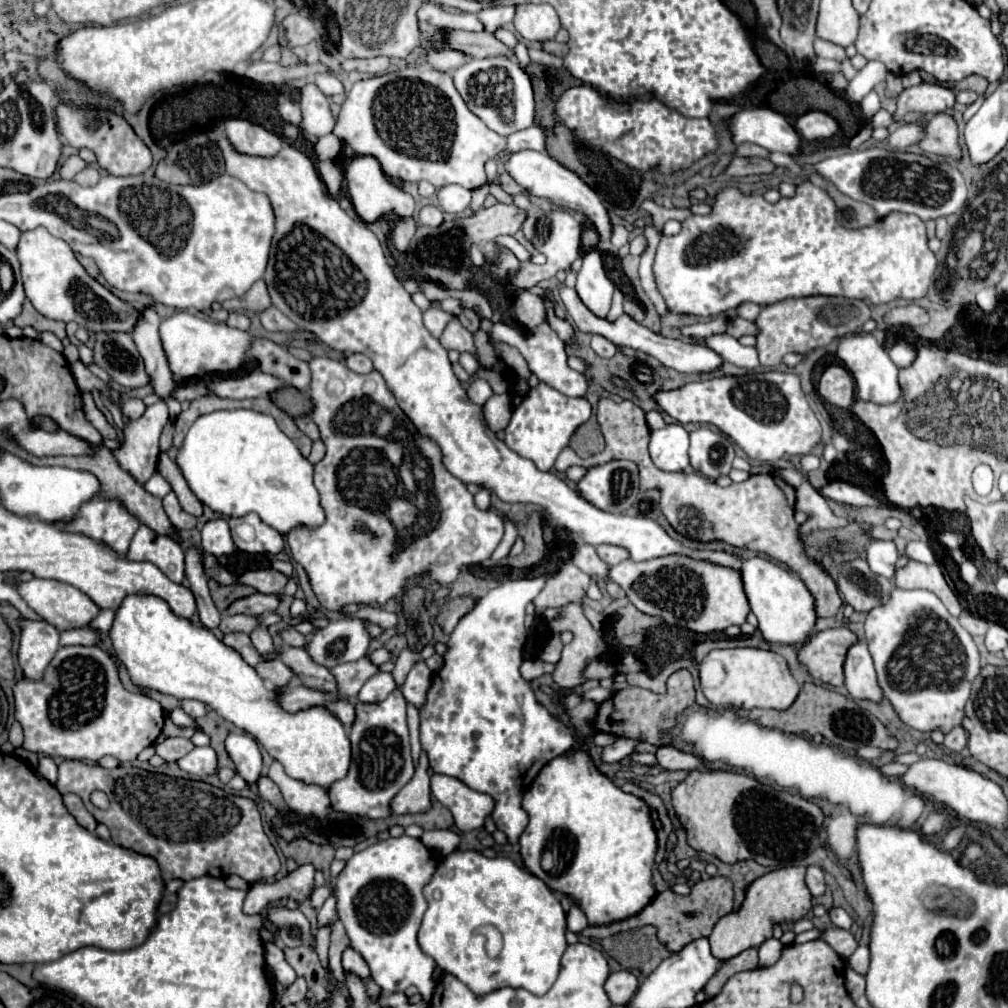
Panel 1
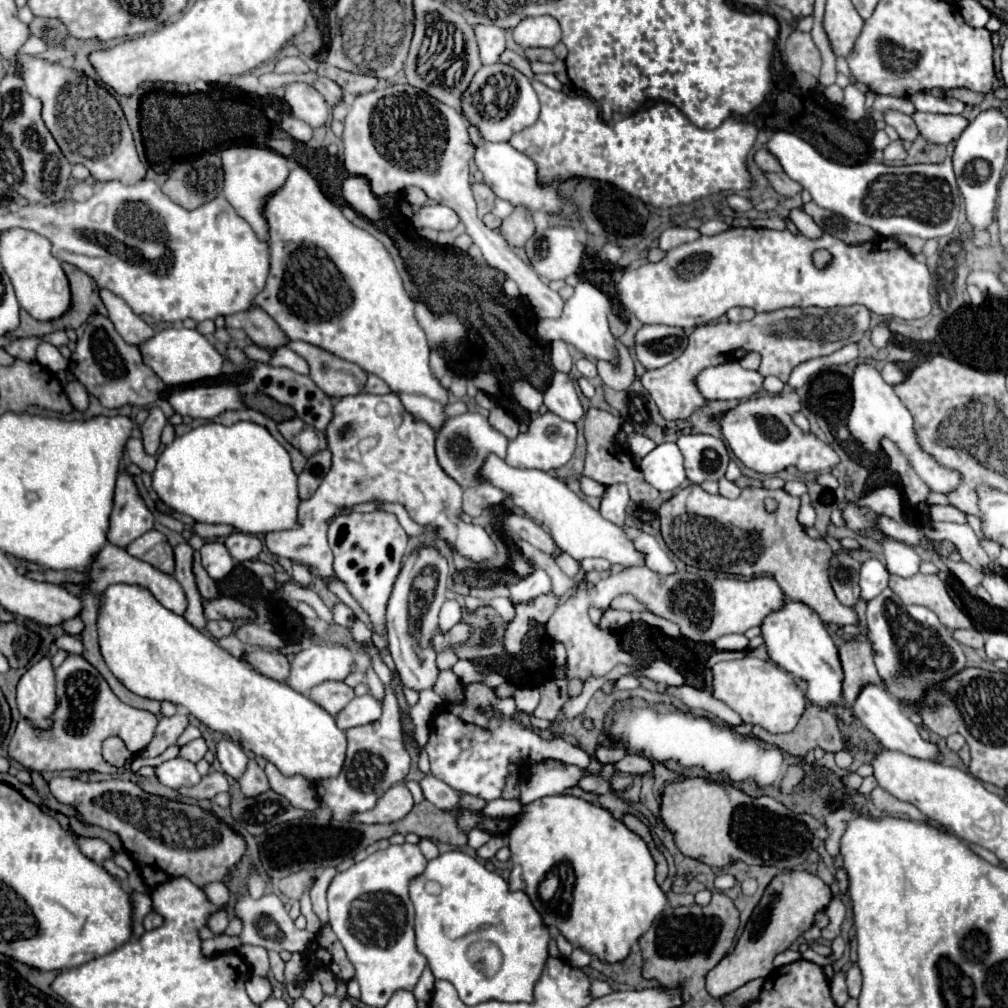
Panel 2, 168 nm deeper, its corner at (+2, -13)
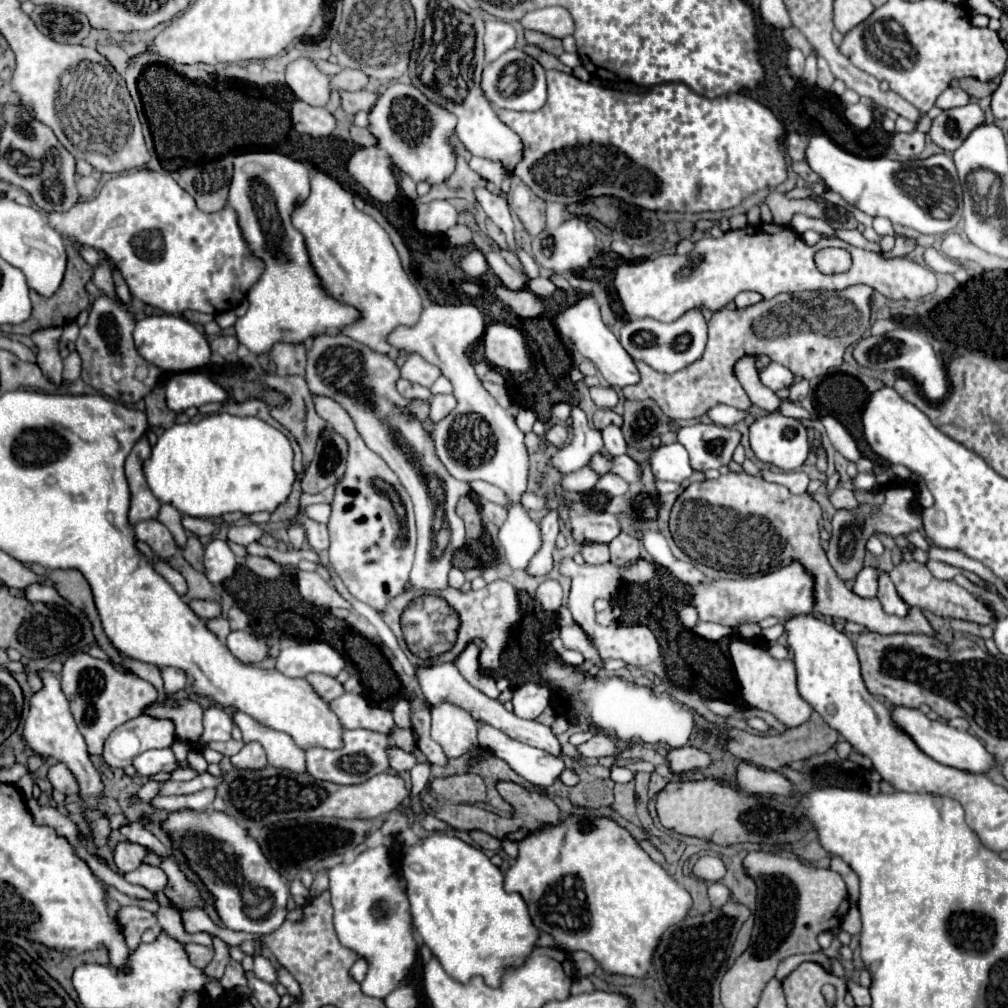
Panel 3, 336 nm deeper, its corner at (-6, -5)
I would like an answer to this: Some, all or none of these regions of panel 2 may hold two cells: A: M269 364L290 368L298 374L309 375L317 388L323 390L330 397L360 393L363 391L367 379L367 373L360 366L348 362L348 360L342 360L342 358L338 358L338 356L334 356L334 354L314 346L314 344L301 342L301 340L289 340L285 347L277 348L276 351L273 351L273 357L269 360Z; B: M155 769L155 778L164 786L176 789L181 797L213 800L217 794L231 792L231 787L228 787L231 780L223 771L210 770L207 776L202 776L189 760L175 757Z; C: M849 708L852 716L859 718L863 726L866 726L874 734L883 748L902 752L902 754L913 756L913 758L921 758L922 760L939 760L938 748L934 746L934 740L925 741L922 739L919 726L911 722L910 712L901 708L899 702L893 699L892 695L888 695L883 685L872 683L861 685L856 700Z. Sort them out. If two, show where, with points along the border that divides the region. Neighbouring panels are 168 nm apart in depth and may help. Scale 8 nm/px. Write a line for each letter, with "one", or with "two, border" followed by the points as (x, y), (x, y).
A: two, border (285, 347), (289, 347), (307, 363), (309, 374)
B: two, border (203, 776), (194, 786), (181, 786), (176, 789)
C: one

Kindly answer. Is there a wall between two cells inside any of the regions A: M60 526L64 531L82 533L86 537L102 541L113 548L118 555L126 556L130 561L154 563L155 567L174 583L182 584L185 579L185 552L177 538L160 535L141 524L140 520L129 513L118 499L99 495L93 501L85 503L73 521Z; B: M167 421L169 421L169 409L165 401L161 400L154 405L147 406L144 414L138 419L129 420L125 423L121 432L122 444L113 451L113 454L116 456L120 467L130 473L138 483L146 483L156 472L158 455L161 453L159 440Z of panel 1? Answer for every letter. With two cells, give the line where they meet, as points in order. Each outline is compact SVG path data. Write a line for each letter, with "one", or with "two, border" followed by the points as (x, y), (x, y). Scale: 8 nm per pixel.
A: two, border (141, 524), (131, 538), (125, 555)
B: one

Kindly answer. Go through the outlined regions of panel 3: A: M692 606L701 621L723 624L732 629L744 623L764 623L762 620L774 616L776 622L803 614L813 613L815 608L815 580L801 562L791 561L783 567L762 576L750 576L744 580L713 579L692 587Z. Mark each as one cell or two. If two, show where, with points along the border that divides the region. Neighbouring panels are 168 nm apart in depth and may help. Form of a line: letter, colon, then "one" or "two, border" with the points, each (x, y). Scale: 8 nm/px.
A: one

